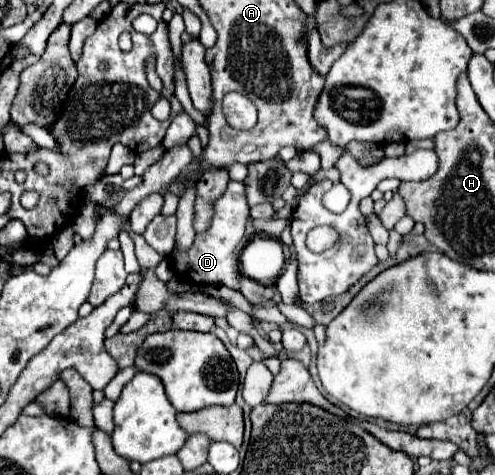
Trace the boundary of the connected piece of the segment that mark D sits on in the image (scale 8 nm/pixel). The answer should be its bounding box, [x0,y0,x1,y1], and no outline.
[174,181,250,289]

